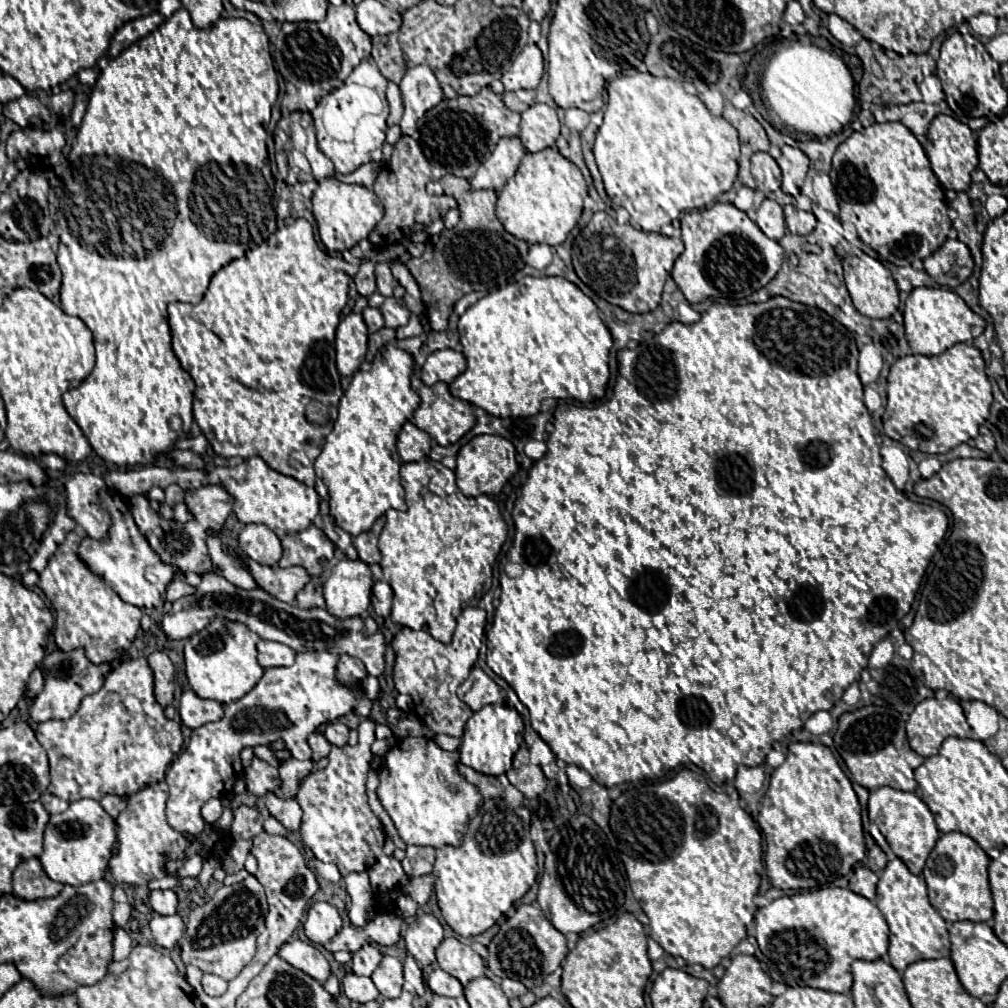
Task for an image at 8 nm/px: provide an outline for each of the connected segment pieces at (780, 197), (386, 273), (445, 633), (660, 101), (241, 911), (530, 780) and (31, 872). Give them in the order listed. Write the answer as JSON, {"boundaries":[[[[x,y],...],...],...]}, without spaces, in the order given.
{"boundaries":[[[[759,151],[751,157],[751,173],[755,177],[757,189],[763,191],[769,199],[779,201],[781,205],[789,201],[787,195],[781,193],[781,169],[769,153]]],[[[379,263],[375,267],[375,277],[377,277],[377,291],[383,295],[383,297],[391,297],[393,295],[393,289],[399,285],[391,271],[389,271],[389,265],[387,263]]],[[[423,459],[417,463],[403,463],[401,485],[405,487],[407,511],[401,513],[389,509],[385,513],[387,523],[379,535],[381,569],[385,581],[395,593],[391,619],[409,629],[423,629],[443,645],[449,645],[459,613],[491,589],[493,563],[507,539],[507,523],[503,521],[497,503],[487,495],[479,495],[475,499],[465,497],[455,483],[455,473],[439,461]]],[[[632,68],[629,72],[621,72],[621,75],[617,79],[613,79],[607,87],[608,101],[606,103],[607,109],[605,109],[605,119],[603,119],[603,125],[599,127],[597,131],[597,139],[595,139],[595,147],[593,147],[593,153],[595,153],[595,161],[597,161],[597,167],[601,171],[601,177],[603,177],[603,183],[605,183],[605,191],[613,203],[613,207],[610,205],[599,205],[596,209],[590,209],[589,206],[584,206],[582,219],[580,225],[583,224],[583,228],[592,219],[594,213],[598,211],[605,211],[607,207],[610,207],[616,212],[615,221],[619,225],[630,224],[631,227],[642,230],[647,233],[655,231],[661,235],[668,237],[681,238],[680,219],[684,211],[689,209],[703,209],[705,205],[713,203],[719,195],[727,193],[735,179],[737,179],[737,171],[739,171],[739,137],[735,133],[735,129],[731,129],[731,125],[727,125],[727,121],[723,121],[723,117],[715,117],[705,105],[703,101],[697,97],[697,95],[689,95],[683,87],[681,81],[675,81],[675,79],[669,79],[669,77],[653,77],[649,73],[641,73]]],[[[249,875],[243,883],[219,887],[201,907],[189,911],[185,935],[179,941],[181,959],[185,965],[199,967],[203,973],[213,973],[231,981],[253,959],[257,949],[257,935],[265,931],[267,899],[263,885]]],[[[521,747],[515,757],[513,757],[513,767],[507,771],[507,779],[527,797],[539,797],[545,787],[547,787],[547,779],[541,771],[541,767],[533,765],[529,761],[529,751],[527,747]]],[[[37,857],[19,863],[17,869],[13,871],[13,895],[25,901],[57,897],[61,889],[63,885],[47,877]]]]}

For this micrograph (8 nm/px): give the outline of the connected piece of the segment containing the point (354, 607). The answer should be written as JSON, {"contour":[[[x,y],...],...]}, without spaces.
{"contour":[[[341,559],[323,585],[325,609],[339,619],[363,617],[371,605],[371,585],[369,565]]]}

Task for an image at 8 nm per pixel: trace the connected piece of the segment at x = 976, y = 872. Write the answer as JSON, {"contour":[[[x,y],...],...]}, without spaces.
{"contour":[[[953,831],[939,837],[933,847],[927,865],[923,869],[923,877],[929,887],[929,901],[939,911],[945,921],[991,921],[993,917],[993,897],[987,879],[989,867],[987,853],[967,835]]]}

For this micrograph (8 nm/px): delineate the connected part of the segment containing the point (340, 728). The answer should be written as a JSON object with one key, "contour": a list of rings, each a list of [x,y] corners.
{"contour":[[[329,723],[327,729],[325,729],[325,737],[329,743],[333,745],[345,745],[347,743],[347,737],[349,737],[349,727],[343,725],[343,723]]]}

